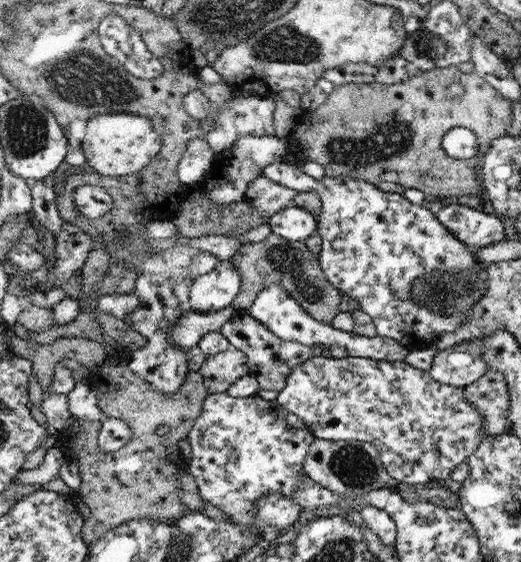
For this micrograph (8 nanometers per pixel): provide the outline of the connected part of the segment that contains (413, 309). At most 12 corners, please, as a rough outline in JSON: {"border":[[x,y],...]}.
{"border":[[262,176],[322,201],[318,260],[410,352],[469,323],[420,303],[433,270],[480,272],[434,208],[367,181]]}

